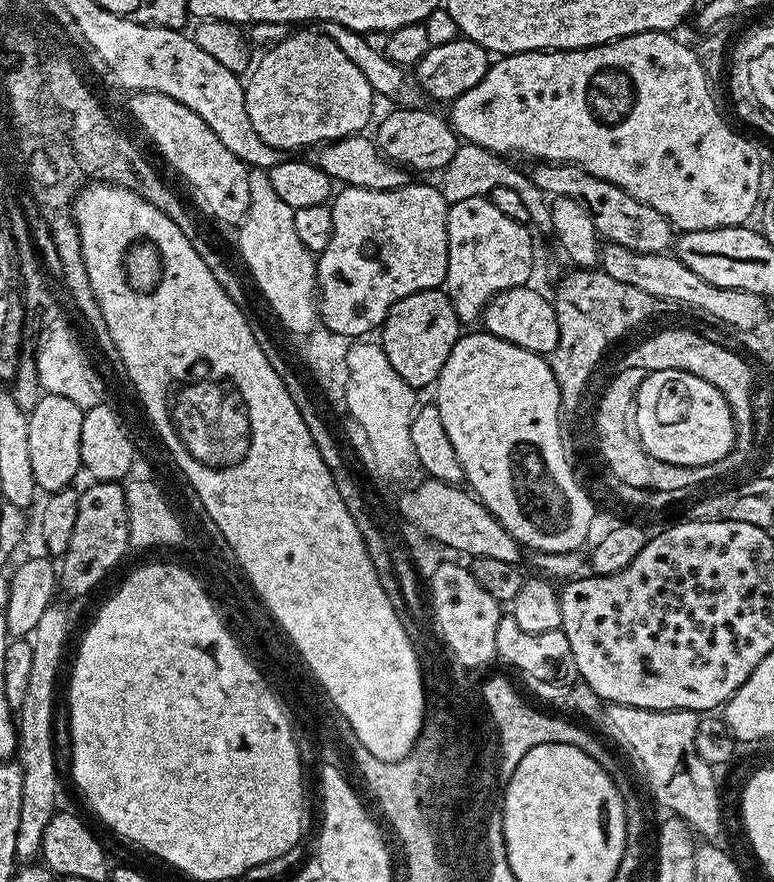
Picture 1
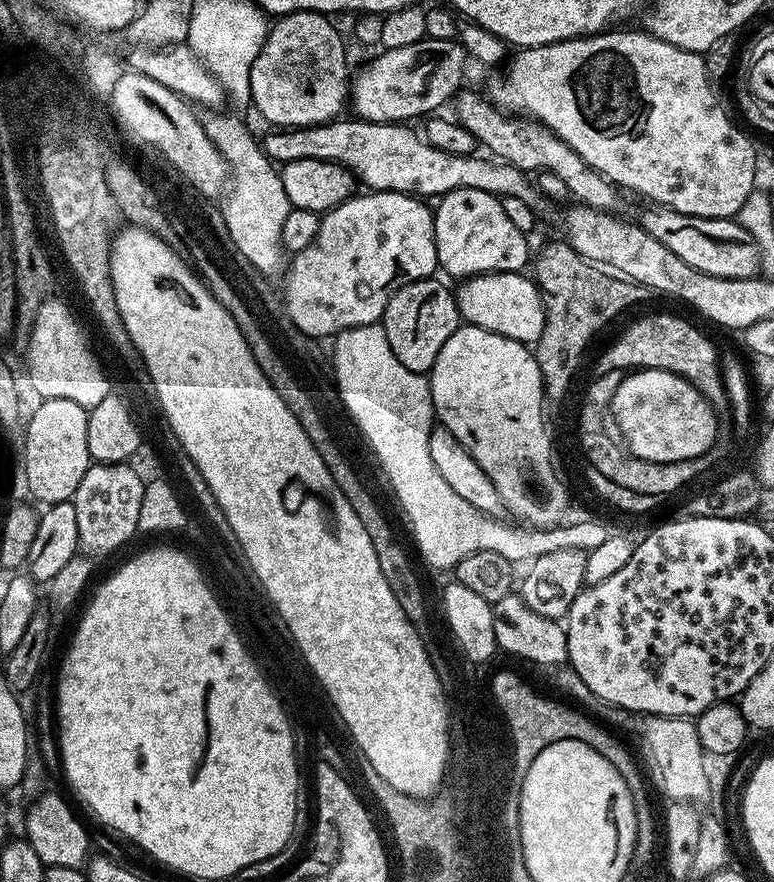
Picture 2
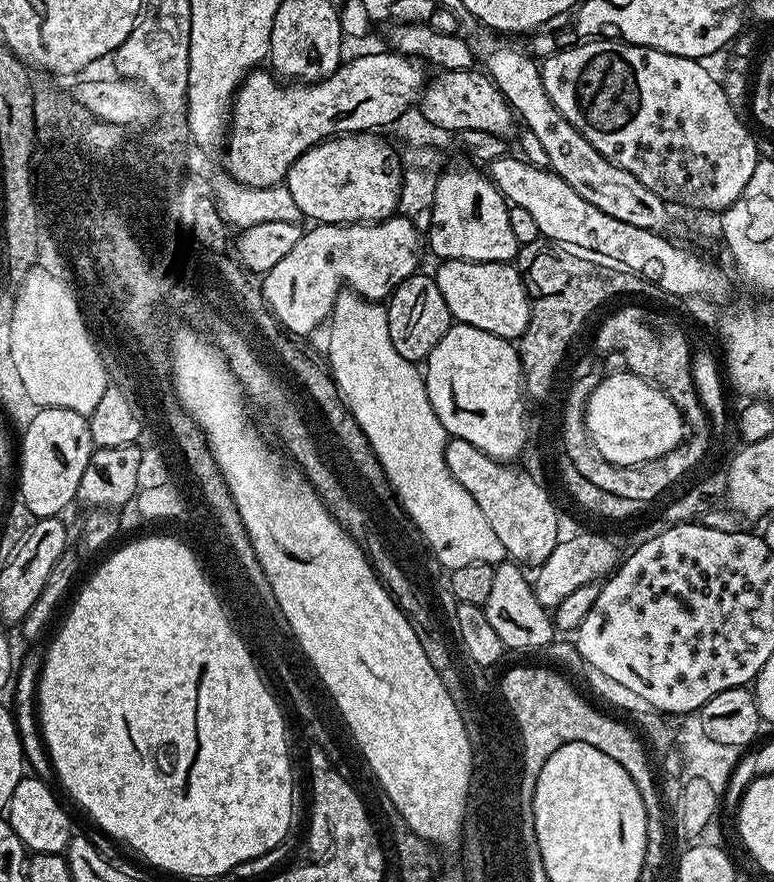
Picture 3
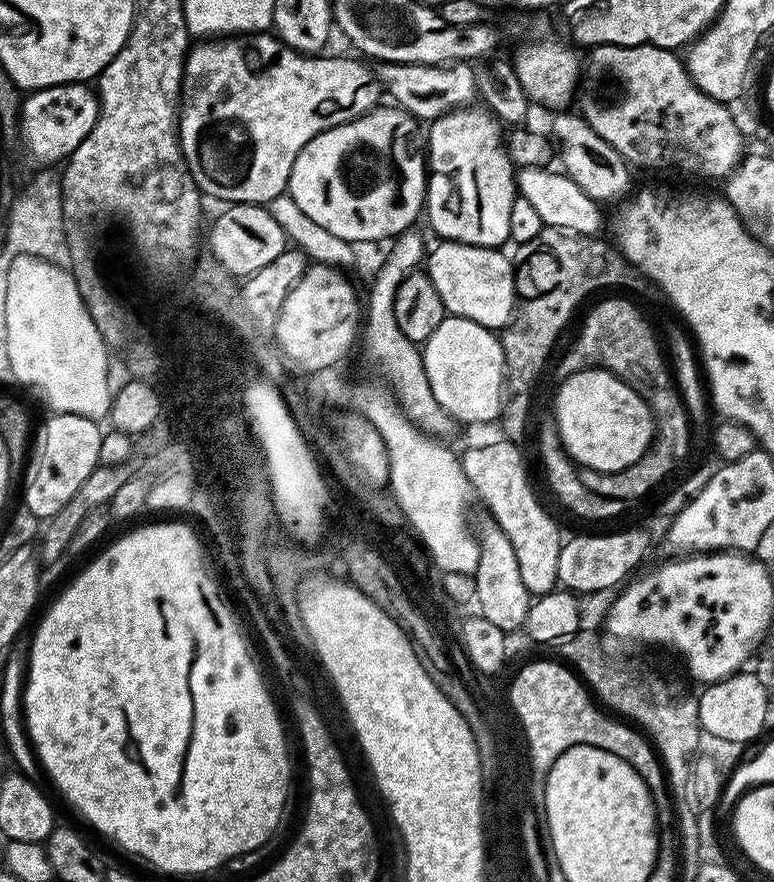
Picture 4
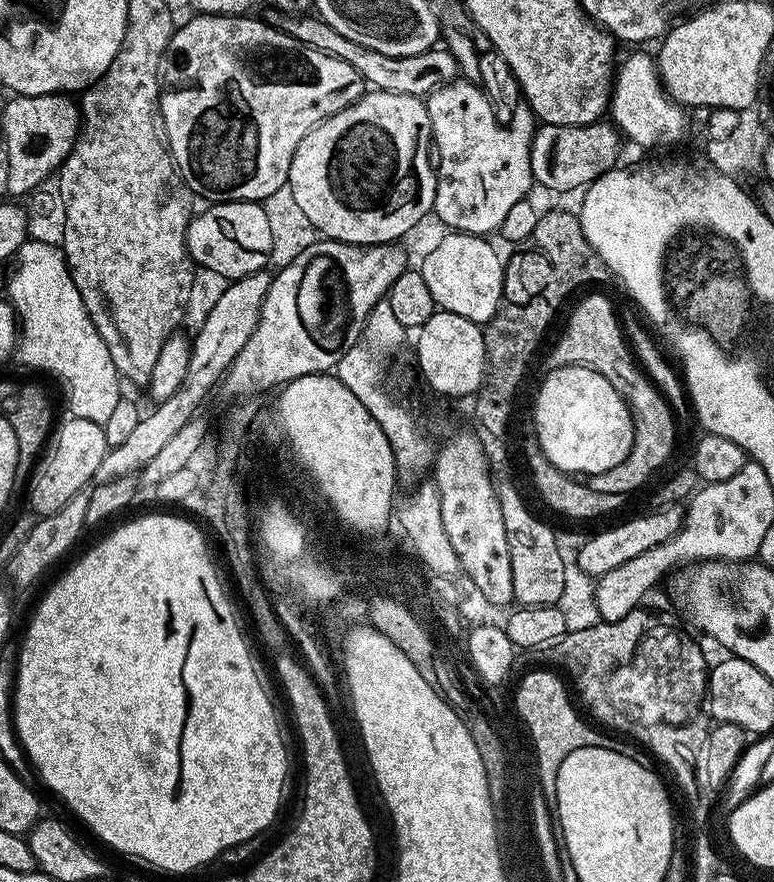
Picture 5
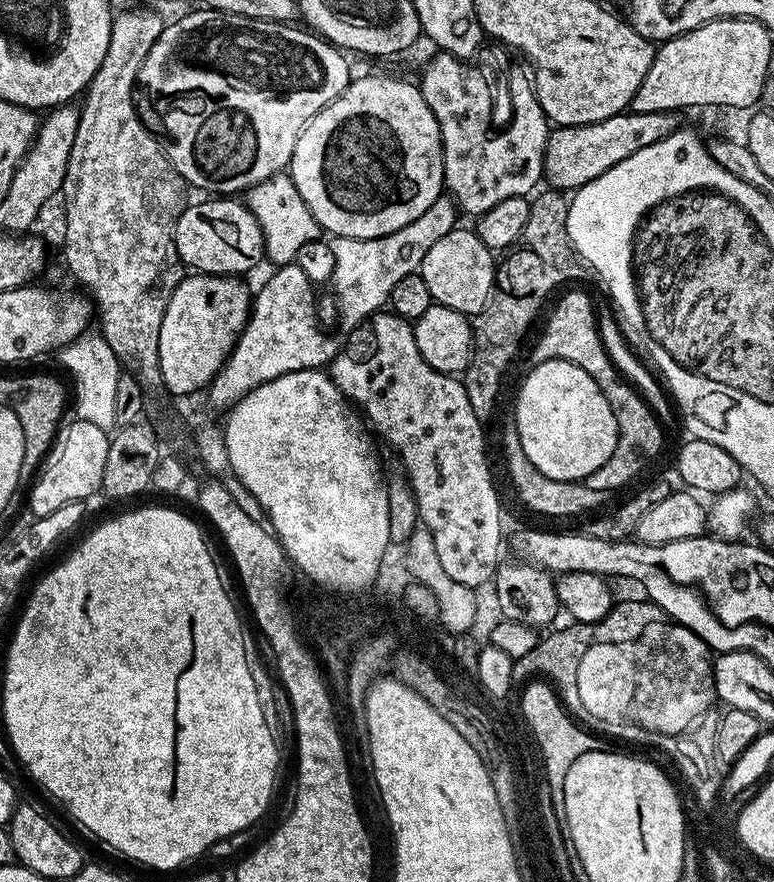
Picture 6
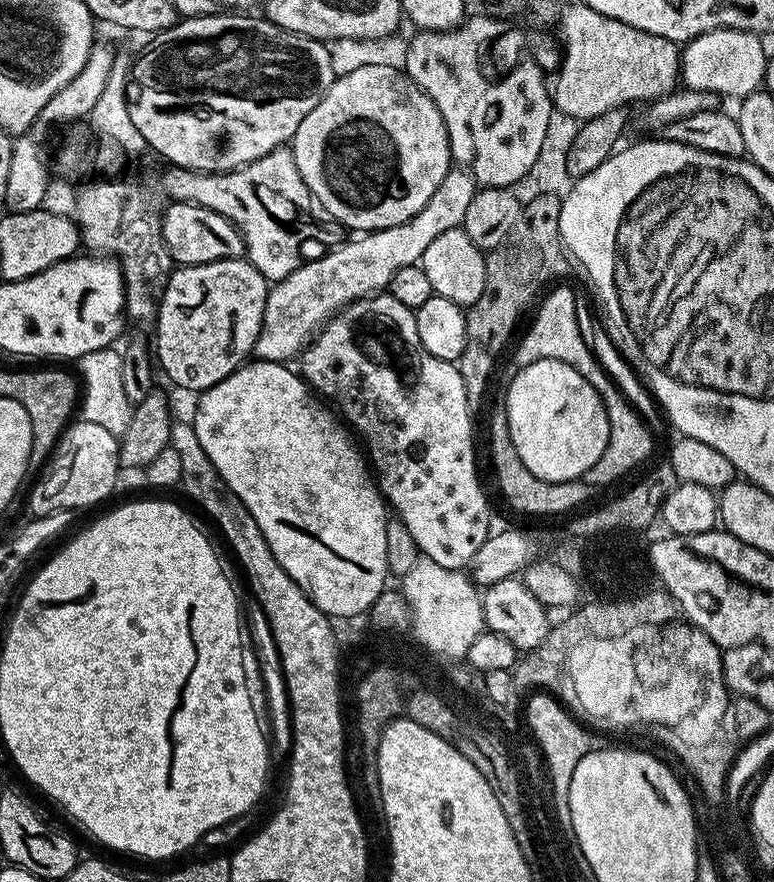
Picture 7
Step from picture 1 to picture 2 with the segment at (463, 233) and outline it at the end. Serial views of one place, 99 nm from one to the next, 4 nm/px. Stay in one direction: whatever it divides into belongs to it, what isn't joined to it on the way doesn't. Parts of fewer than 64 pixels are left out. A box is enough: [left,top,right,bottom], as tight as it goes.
[434,188,529,282]

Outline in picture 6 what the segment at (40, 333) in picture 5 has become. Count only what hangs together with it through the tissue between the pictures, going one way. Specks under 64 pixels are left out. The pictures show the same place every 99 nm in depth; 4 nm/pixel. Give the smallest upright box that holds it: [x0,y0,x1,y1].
[59,334,121,430]

